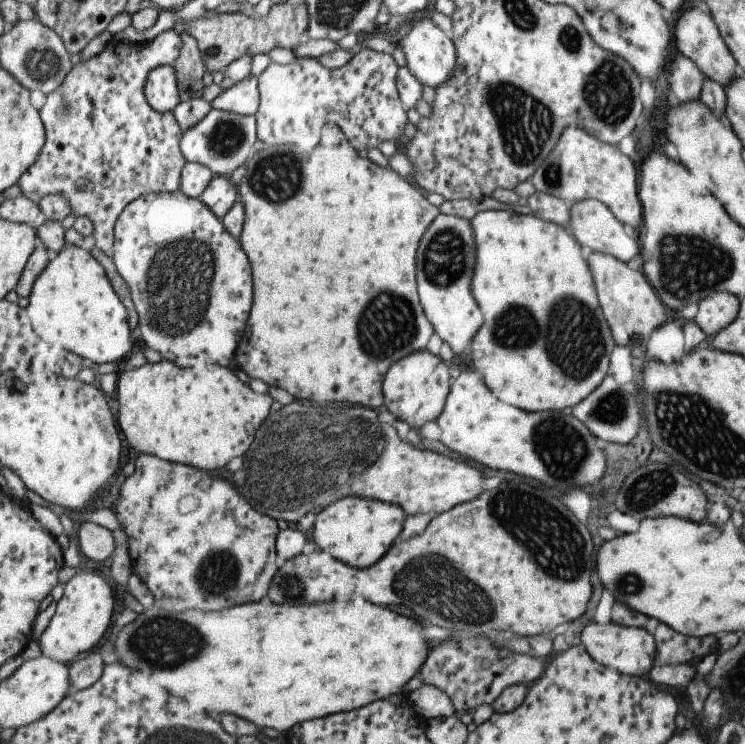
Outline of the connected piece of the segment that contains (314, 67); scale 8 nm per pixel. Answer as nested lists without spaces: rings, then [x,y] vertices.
[[[361,49],[347,64],[340,66],[336,69],[330,69],[323,66],[317,59],[311,57],[297,57],[292,63],[288,65],[282,65],[272,62],[269,68],[259,75],[258,83],[260,88],[260,107],[257,111],[256,117],[258,120],[258,139],[263,141],[266,146],[277,145],[305,145],[305,138],[307,142],[311,144],[317,144],[321,140],[321,130],[325,124],[335,124],[343,130],[345,136],[349,139],[349,142],[359,151],[367,148],[377,148],[381,142],[385,140],[393,140],[398,145],[398,140],[403,136],[403,130],[407,126],[407,108],[404,106],[404,102],[401,100],[399,87],[397,86],[397,80],[399,80],[397,62],[391,58],[391,54],[382,53],[373,49]]]

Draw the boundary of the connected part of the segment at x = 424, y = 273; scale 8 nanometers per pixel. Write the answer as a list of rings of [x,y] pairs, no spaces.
[[[439,215],[421,239],[417,262],[417,280],[421,282],[421,302],[436,334],[451,346],[455,358],[469,353],[473,340],[484,325],[484,314],[472,291],[472,278],[476,272],[476,238],[471,220],[452,215]]]

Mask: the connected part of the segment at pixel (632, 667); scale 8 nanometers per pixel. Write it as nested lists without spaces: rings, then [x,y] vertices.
[[[589,623],[583,632],[583,642],[585,650],[597,658],[607,668],[615,668],[617,672],[629,674],[629,676],[643,676],[648,674],[648,670],[653,666],[655,643],[652,634],[637,626],[623,626],[615,623],[597,624]]]

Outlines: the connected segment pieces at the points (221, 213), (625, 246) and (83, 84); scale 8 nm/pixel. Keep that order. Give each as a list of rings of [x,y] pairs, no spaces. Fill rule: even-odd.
[[[215,176],[200,198],[221,220],[241,200],[238,187],[226,177]]]
[[[582,200],[573,204],[573,215],[569,226],[582,246],[587,246],[592,251],[613,255],[623,262],[638,262],[639,244],[635,238],[625,234],[625,228],[602,202]]]
[[[173,29],[163,31],[152,41],[134,47],[130,47],[129,44],[112,39],[98,55],[95,55],[84,63],[76,62],[75,68],[73,68],[72,72],[69,73],[68,77],[65,79],[64,86],[46,95],[46,102],[40,108],[40,115],[44,120],[46,130],[46,143],[36,164],[33,165],[18,182],[22,194],[25,197],[33,199],[33,202],[36,203],[39,203],[42,198],[52,195],[53,193],[65,195],[69,199],[70,205],[72,206],[72,214],[75,218],[77,216],[87,216],[94,222],[94,239],[90,242],[90,245],[97,246],[98,249],[104,250],[108,254],[111,254],[114,249],[116,222],[127,206],[131,205],[132,202],[136,201],[138,198],[147,196],[148,194],[173,192],[180,189],[181,173],[184,166],[187,164],[183,151],[180,149],[180,142],[183,140],[185,130],[183,130],[180,122],[175,118],[172,112],[162,113],[155,110],[155,108],[149,104],[144,90],[147,86],[149,73],[155,72],[157,67],[163,65],[174,66],[175,61],[179,58],[183,45],[184,40],[181,34],[175,32]]]

